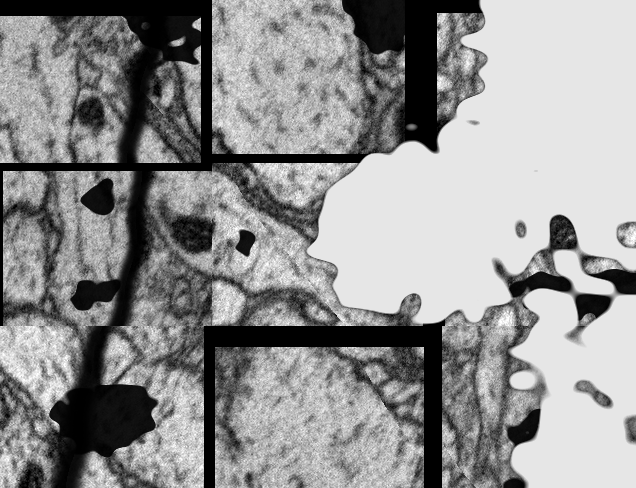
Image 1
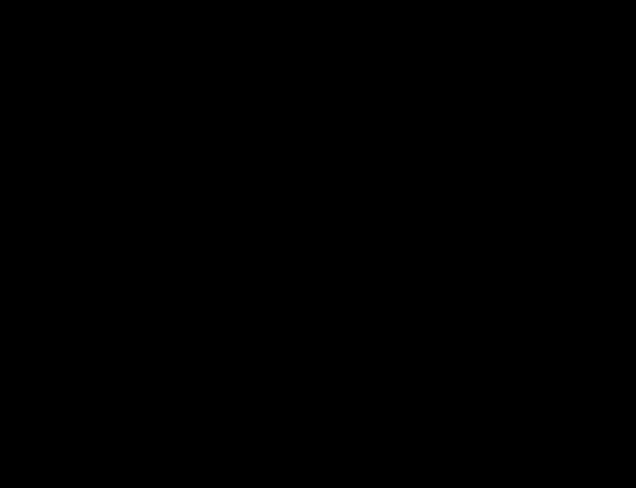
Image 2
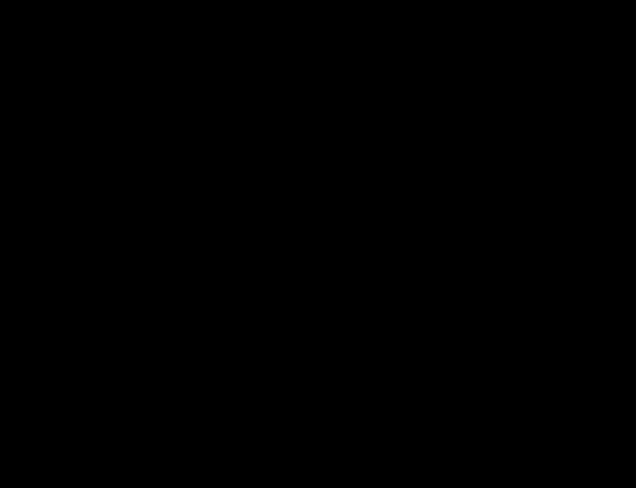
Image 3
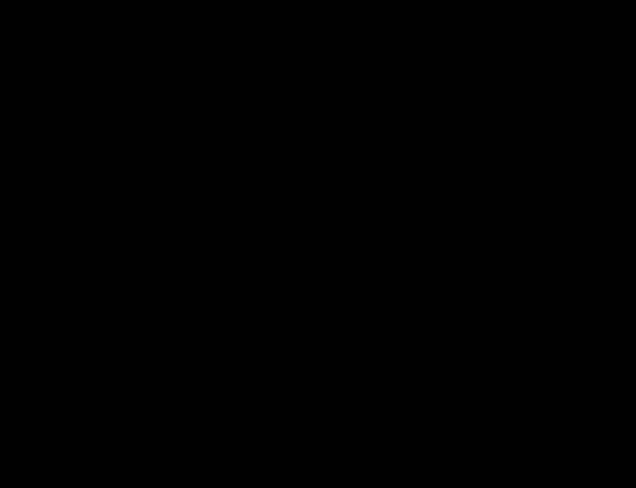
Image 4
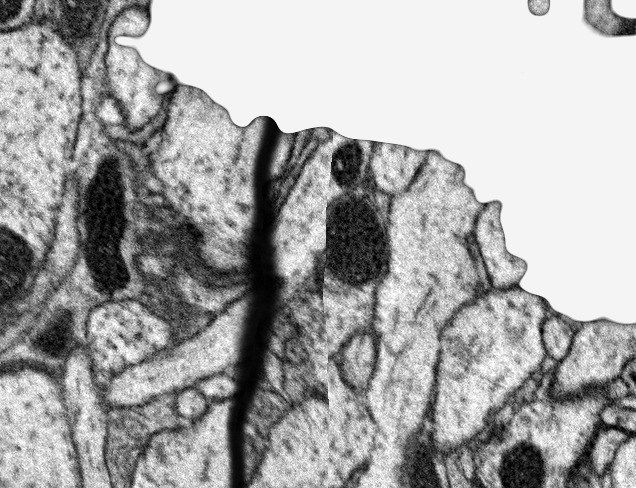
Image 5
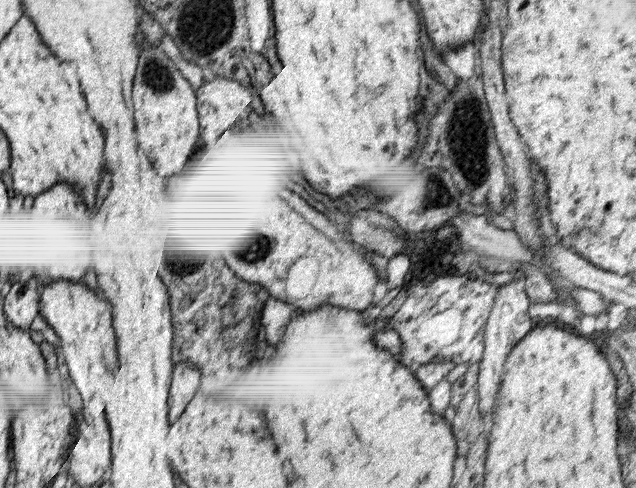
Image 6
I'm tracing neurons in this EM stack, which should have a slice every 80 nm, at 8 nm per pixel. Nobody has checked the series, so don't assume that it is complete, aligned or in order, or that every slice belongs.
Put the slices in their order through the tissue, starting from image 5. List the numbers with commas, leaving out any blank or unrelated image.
5, 1, 6

